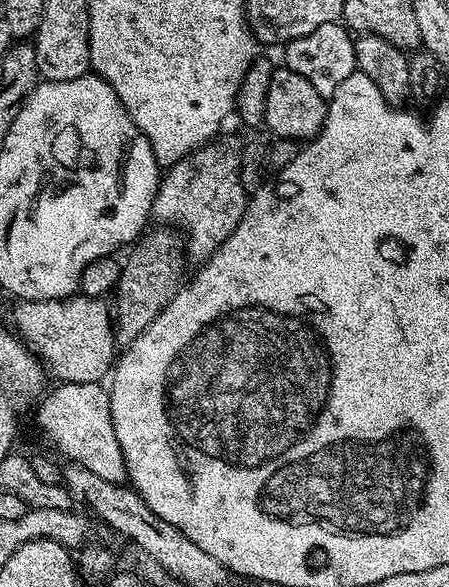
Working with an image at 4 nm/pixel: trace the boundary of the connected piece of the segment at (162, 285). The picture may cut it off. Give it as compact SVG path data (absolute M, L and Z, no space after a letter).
M155 228L159 229L153 230L152 233L150 231L144 232L138 238L137 244L130 250L132 253L128 255L127 262L125 260L122 262L119 271L119 284L113 290L113 296L115 296L115 301L113 300L115 340L123 347L130 345L133 339L137 339L137 335L141 335L141 331L145 331L145 327L149 327L149 323L153 323L153 319L157 319L157 315L164 306L171 302L171 298L175 296L181 285L179 276L183 273L182 260L185 259L184 238L174 228Z

